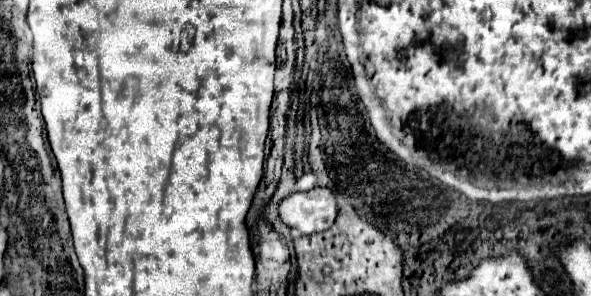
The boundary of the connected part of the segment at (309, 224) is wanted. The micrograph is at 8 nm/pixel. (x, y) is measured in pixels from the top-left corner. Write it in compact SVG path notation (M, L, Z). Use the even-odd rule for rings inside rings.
M310 188L306 192L294 192L286 198L280 200L278 212L280 212L280 220L288 226L298 230L300 234L314 234L314 232L324 232L328 230L328 226L332 226L332 222L336 220L336 198L328 188Z

